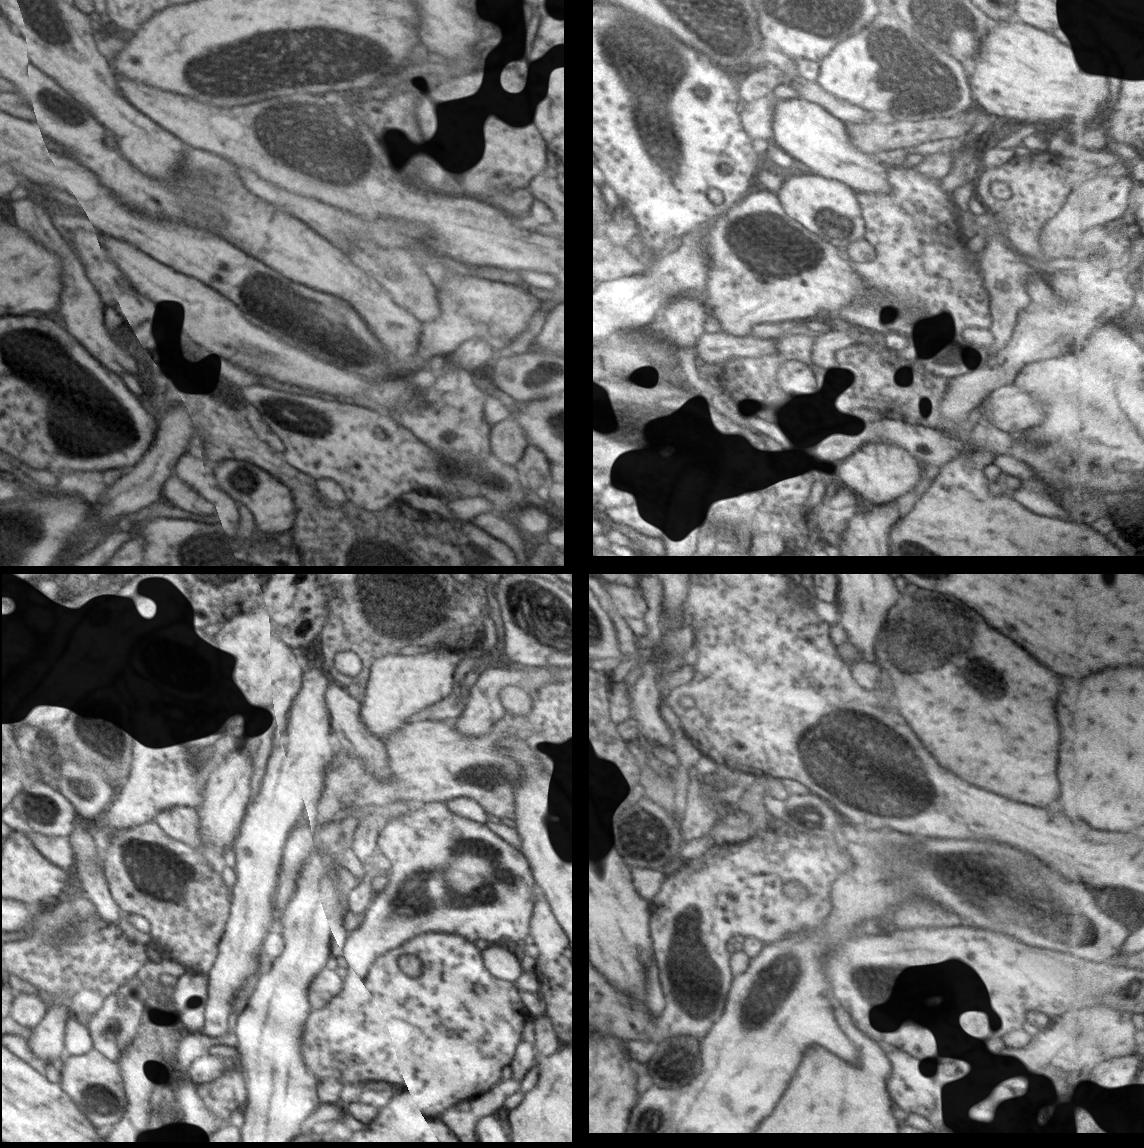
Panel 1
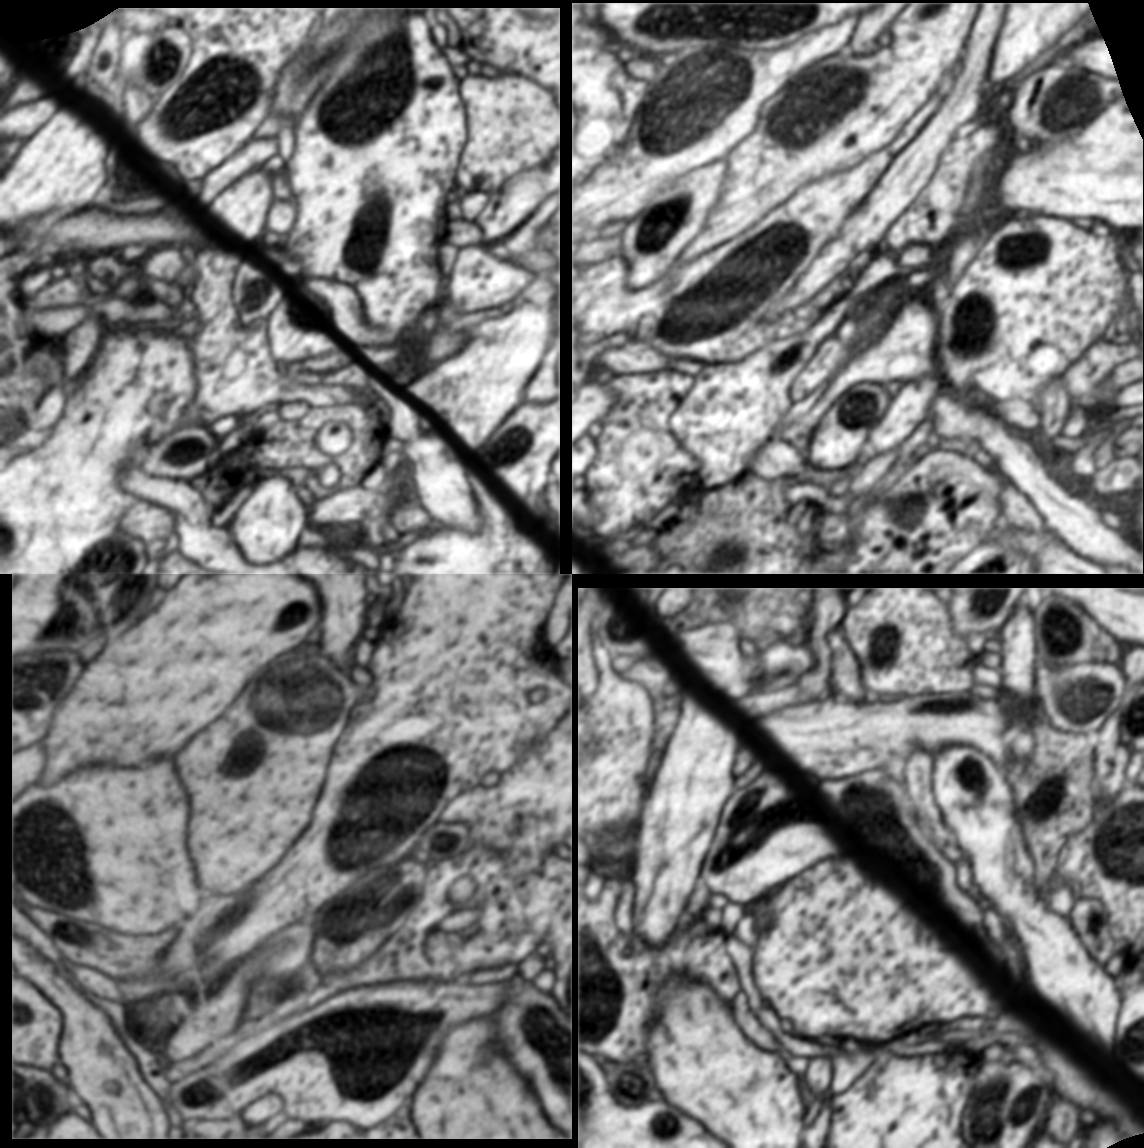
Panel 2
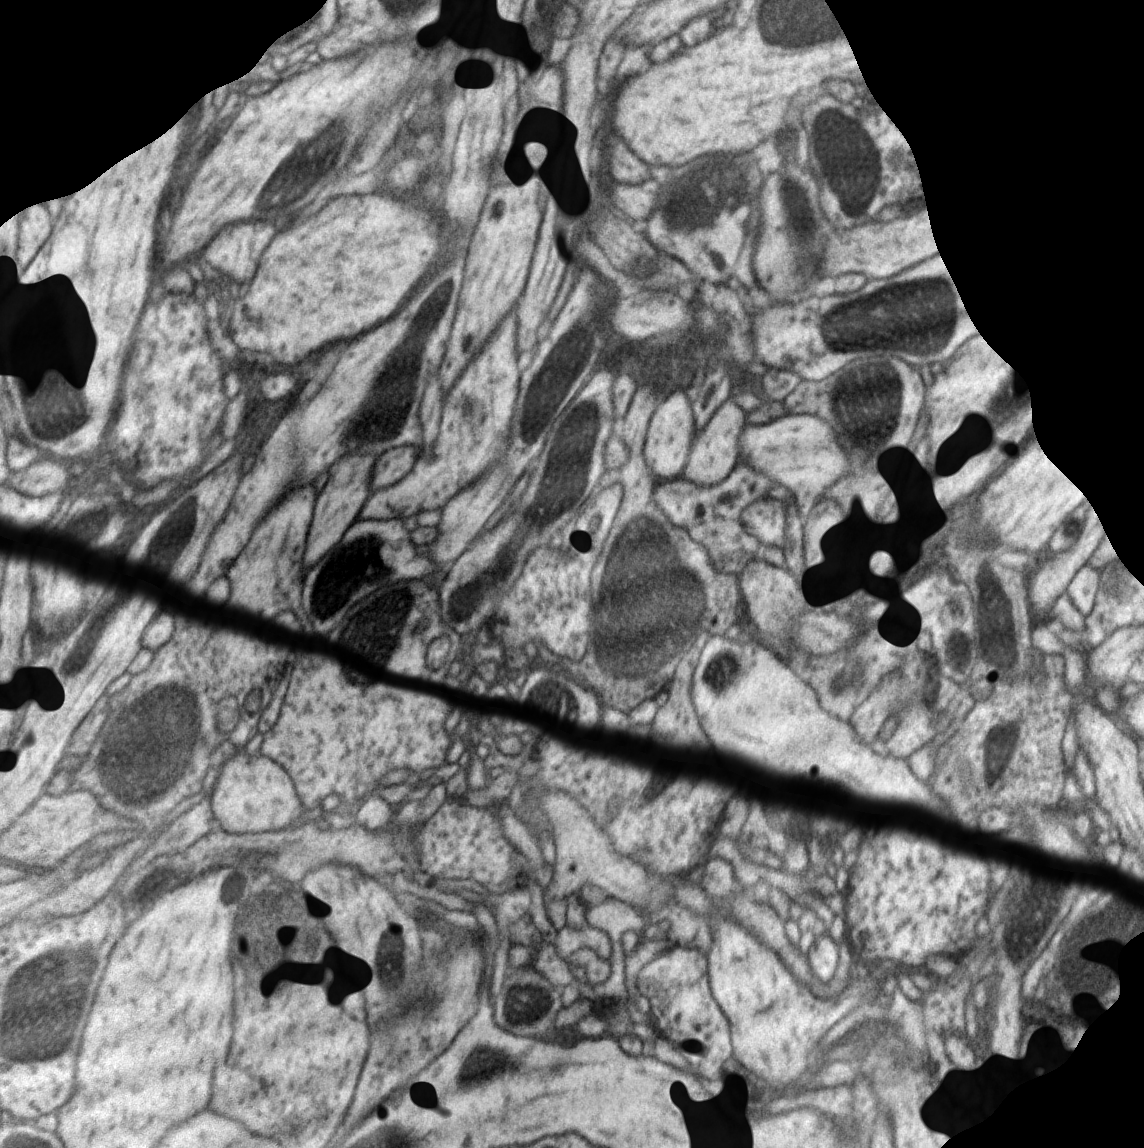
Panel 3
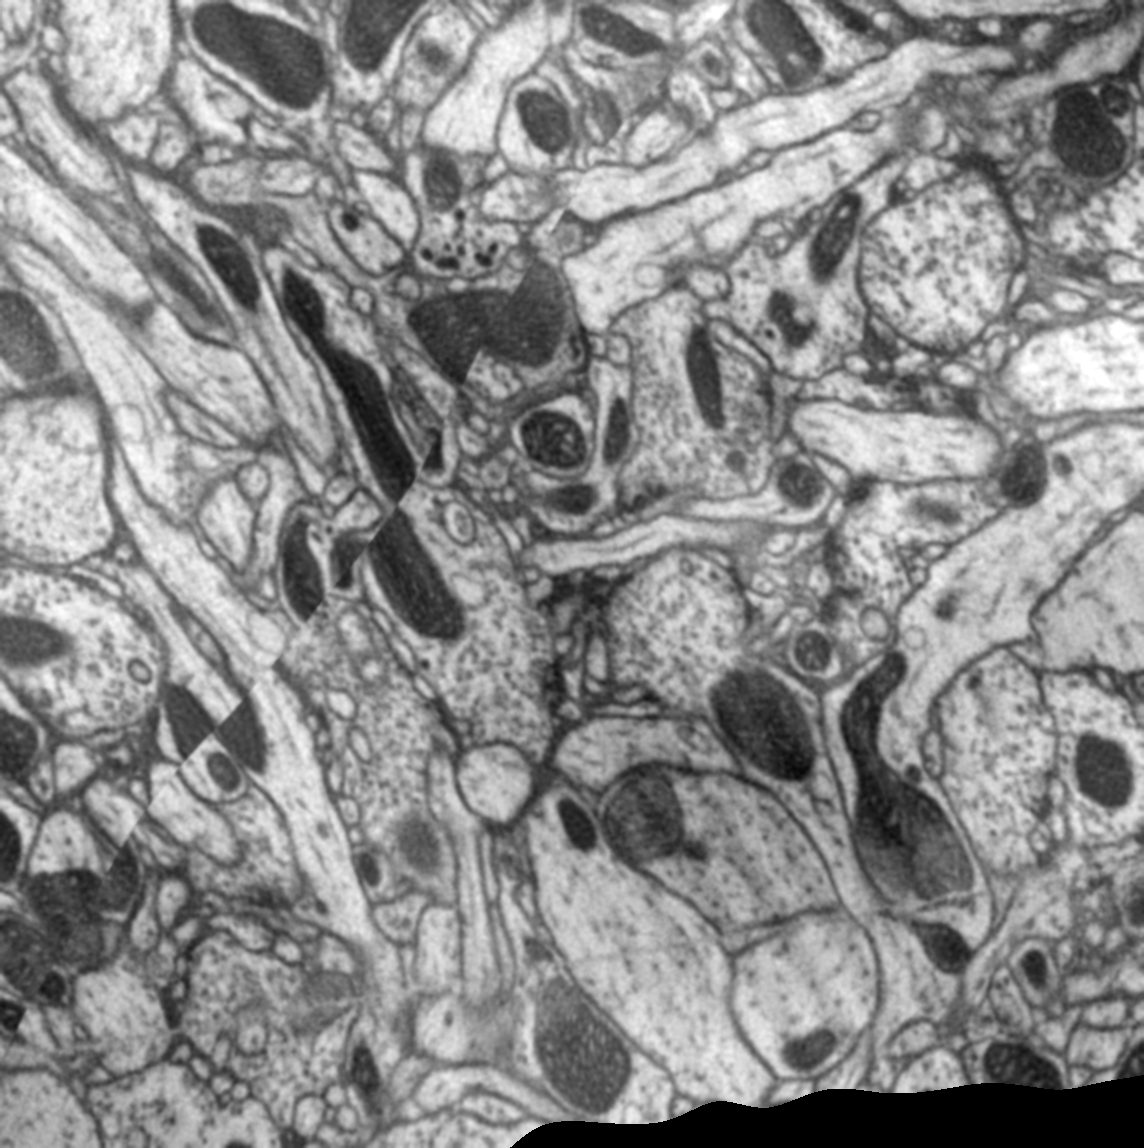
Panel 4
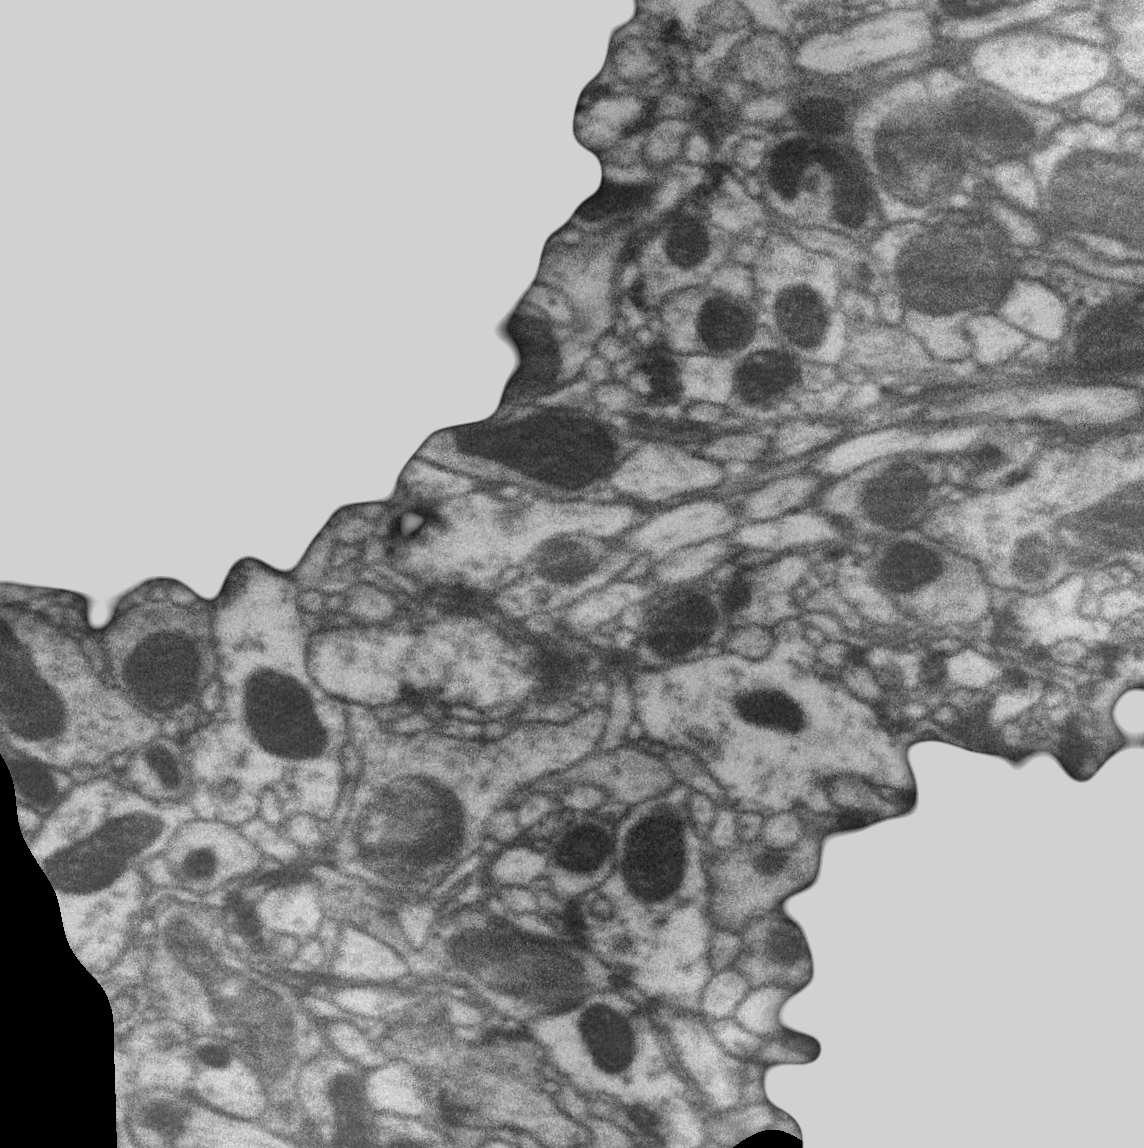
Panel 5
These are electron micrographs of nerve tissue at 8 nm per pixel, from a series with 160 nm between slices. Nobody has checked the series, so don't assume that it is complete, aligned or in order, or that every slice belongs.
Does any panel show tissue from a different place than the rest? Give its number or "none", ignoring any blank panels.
5

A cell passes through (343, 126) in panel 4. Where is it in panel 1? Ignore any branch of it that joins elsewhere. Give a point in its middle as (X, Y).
(176, 492)

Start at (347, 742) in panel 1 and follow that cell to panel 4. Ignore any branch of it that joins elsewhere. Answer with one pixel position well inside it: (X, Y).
(709, 282)

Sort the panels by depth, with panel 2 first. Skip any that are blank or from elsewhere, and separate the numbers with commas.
2, 1, 4, 3

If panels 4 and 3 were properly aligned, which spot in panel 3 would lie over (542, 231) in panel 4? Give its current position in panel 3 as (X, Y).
(771, 592)

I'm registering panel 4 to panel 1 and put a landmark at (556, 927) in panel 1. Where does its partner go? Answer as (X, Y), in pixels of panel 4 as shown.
(863, 401)

